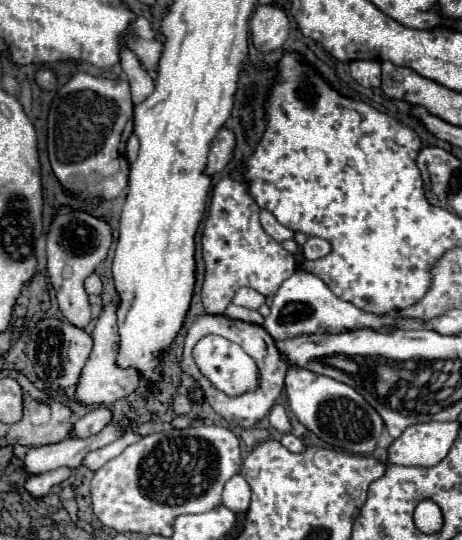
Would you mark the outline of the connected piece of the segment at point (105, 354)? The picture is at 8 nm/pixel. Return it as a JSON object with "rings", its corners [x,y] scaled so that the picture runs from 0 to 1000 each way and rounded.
{"rings":[[[232,561],[206,598],[206,609],[197,617],[201,624],[201,650],[197,650],[197,661],[188,669],[188,676],[180,680],[180,691],[175,691],[175,702],[171,702],[171,713],[167,713],[167,743],[184,746],[184,750],[219,750],[219,746],[236,746],[236,743],[253,743],[253,739],[266,739],[275,735],[279,728],[288,728],[310,698],[301,694],[297,683],[288,680],[258,680],[253,676],[253,654],[258,654],[258,617],[253,617],[253,561]]]}

